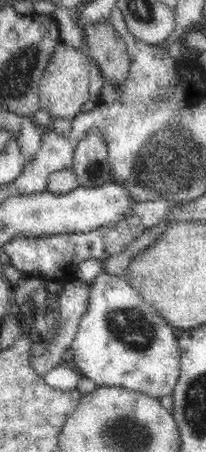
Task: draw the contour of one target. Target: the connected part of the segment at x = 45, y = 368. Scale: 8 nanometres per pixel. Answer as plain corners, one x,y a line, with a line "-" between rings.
75,278
65,282
63,291
53,298
57,316
55,337
42,355
30,356
30,366
41,376
64,363
64,352
71,347
80,318
88,307
90,286

